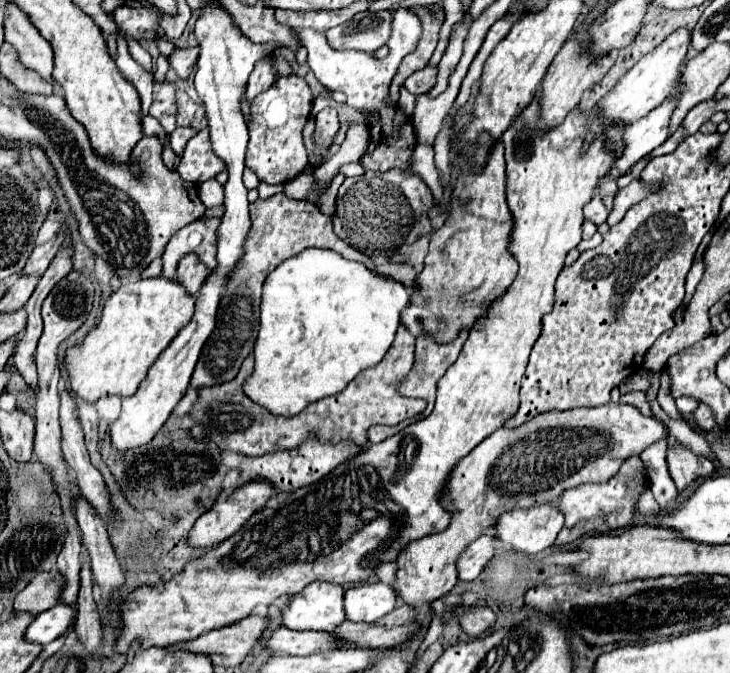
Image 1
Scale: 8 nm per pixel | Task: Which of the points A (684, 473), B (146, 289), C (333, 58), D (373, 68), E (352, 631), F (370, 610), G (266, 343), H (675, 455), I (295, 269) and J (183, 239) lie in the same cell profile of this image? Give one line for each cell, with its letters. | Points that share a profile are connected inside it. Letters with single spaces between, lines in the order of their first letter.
A H
B
C D
E
F
G I
J

